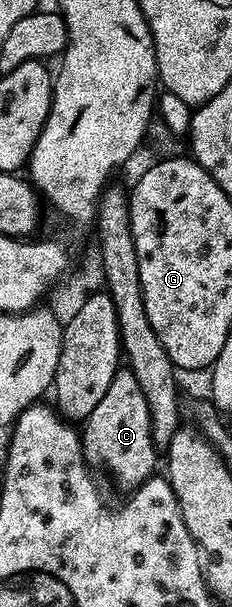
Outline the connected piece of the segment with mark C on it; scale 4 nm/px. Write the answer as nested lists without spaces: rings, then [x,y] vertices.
[[[121,369],[116,372],[114,381],[110,381],[110,389],[106,389],[102,401],[98,401],[98,406],[94,408],[94,413],[83,420],[82,438],[84,440],[84,460],[93,469],[105,471],[108,475],[113,475],[122,486],[127,489],[135,489],[143,485],[148,479],[153,478],[156,467],[156,456],[158,450],[152,440],[151,410],[148,408],[146,397],[143,396],[142,389],[139,388],[135,374],[130,369]]]

